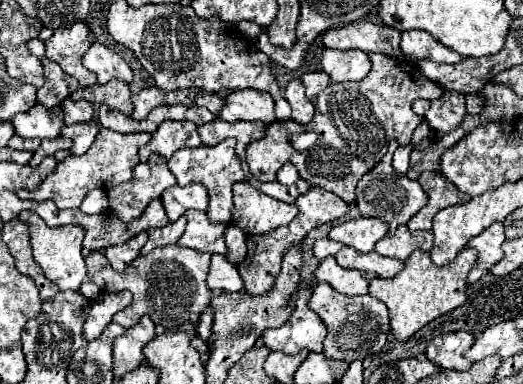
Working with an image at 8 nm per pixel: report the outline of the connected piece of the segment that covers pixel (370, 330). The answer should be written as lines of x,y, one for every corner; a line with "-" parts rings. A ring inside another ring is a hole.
322,282
322,284
316,284
316,288
308,300
308,306
312,312
316,312
322,318
322,322
328,328
328,334
324,340
324,354
328,358
352,362
352,360
364,360
382,350
386,336
390,332
388,310
382,302
378,302
370,294
348,298
348,296
336,292
330,284
-
344,324
346,324
346,328
342,328

